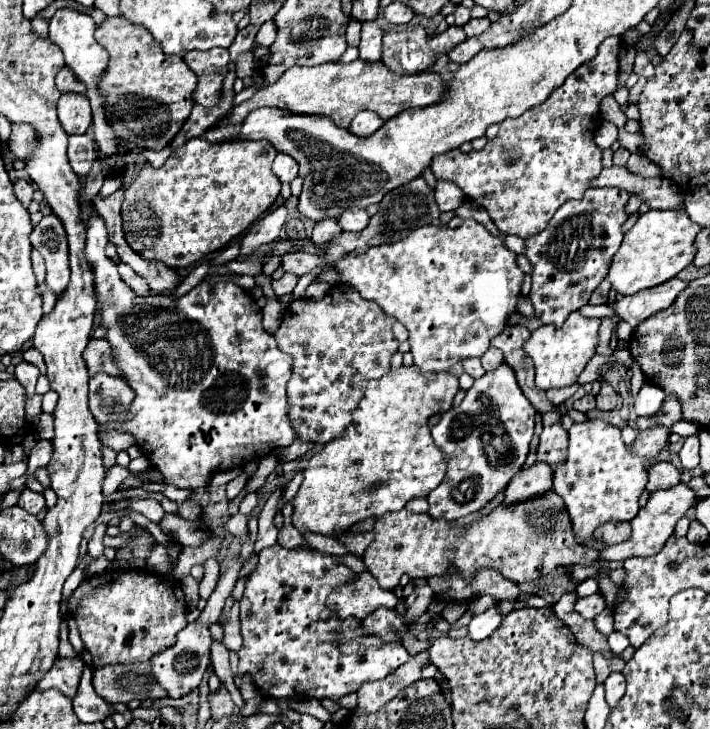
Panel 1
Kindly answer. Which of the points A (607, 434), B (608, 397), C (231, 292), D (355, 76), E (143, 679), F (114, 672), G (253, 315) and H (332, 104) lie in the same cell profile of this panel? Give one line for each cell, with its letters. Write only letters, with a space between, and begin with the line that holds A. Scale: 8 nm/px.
A
B
C G
D H
E F

